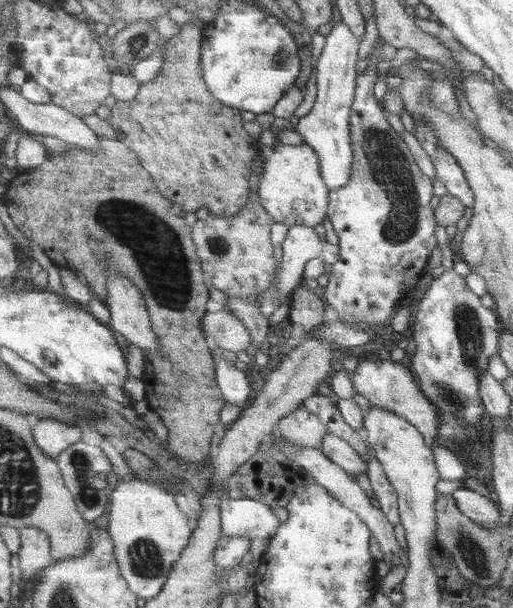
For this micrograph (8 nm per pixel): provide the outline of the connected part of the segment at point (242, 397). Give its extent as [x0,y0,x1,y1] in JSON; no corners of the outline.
[215,356,252,410]

